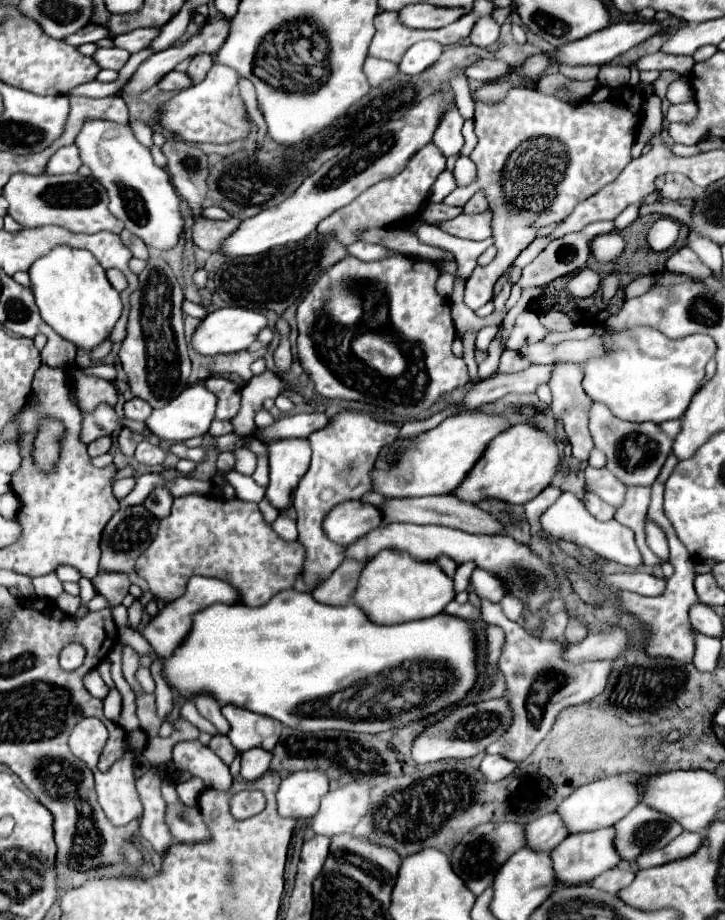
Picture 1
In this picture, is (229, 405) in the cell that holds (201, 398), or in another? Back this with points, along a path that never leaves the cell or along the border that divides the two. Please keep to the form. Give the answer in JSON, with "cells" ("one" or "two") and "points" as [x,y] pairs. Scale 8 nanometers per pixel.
{"cells":"two","points":[[204,383],[205,387],[217,396],[217,408],[215,411],[215,418]]}

